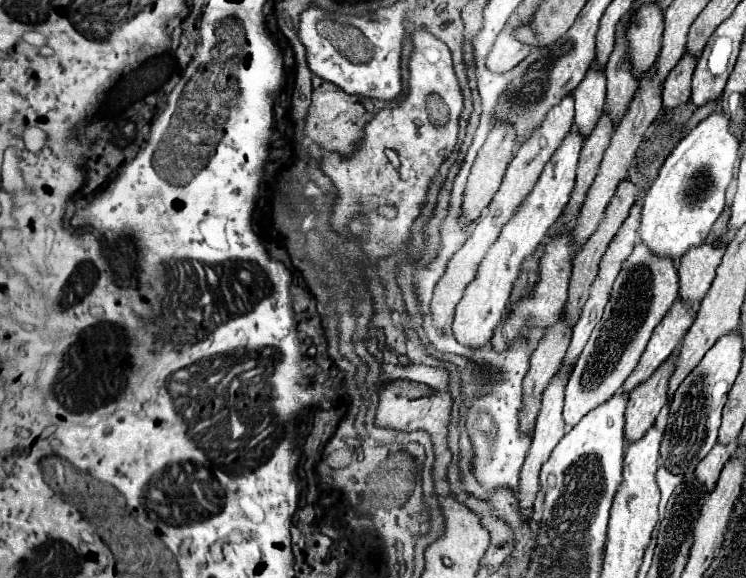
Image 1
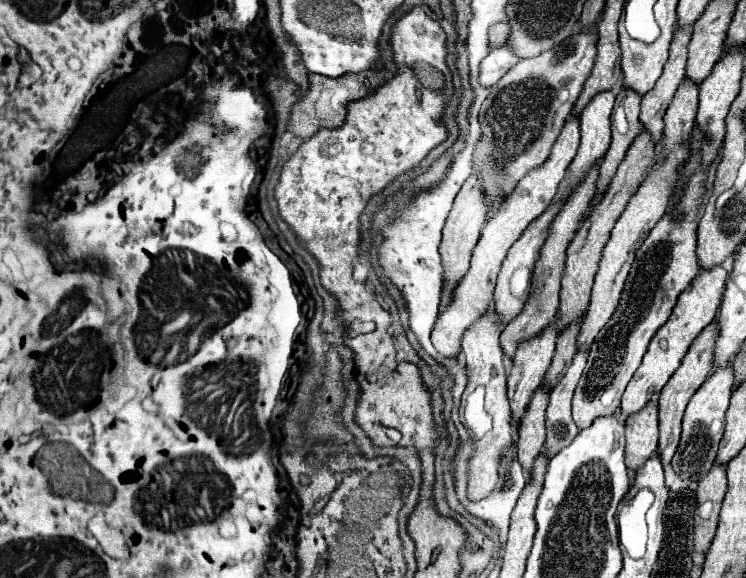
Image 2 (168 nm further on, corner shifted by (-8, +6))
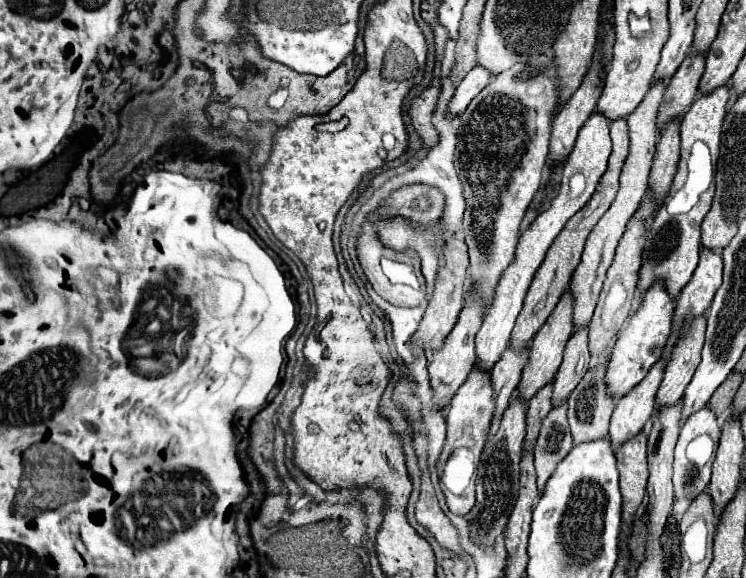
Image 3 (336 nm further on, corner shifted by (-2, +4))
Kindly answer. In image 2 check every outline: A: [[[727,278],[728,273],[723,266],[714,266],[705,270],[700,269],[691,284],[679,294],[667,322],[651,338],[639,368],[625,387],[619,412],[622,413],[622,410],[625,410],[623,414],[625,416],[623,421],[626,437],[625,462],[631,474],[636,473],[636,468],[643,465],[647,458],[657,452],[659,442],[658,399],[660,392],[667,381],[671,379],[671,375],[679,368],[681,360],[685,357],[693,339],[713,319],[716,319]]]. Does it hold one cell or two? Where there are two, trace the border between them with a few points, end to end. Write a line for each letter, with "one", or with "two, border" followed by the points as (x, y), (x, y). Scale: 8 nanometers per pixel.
A: two, border (657, 401), (651, 399), (639, 411), (631, 412), (625, 416)

